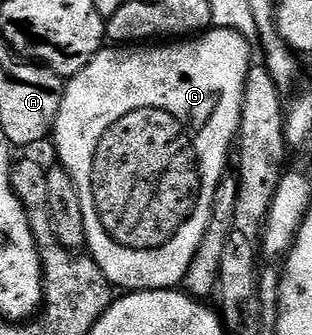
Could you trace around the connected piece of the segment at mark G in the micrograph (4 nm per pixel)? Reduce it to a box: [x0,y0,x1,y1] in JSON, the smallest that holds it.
[52,28,252,292]

